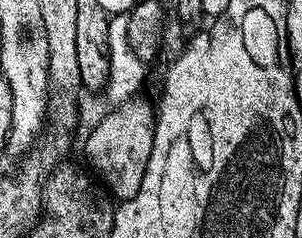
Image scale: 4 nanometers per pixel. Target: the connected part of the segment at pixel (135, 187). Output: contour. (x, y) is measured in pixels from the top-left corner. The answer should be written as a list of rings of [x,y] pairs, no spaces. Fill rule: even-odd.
[[[139,97],[119,102],[115,111],[110,111],[90,131],[86,139],[86,155],[92,166],[98,170],[97,178],[108,188],[115,200],[125,201],[140,193],[148,157],[152,157],[154,120],[156,111]]]

